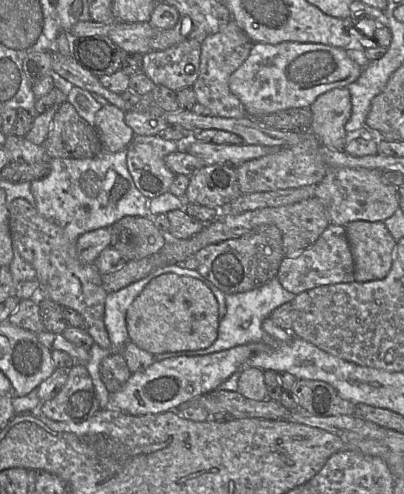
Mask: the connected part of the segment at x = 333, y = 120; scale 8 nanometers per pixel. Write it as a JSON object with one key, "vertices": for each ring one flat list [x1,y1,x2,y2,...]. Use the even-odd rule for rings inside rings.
{"vertices":[[346,87,321,94,310,106,310,111,310,131,328,149,344,150,347,141,358,133,345,130,345,123,351,115,351,96]]}

